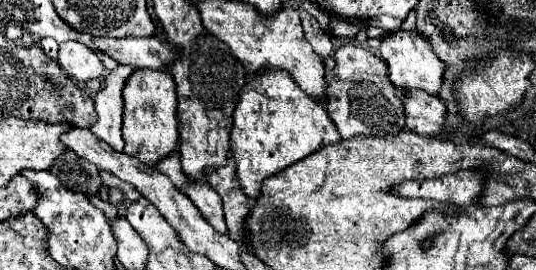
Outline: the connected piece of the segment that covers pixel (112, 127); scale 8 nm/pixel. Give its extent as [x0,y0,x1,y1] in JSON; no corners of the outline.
[91,65,133,151]

